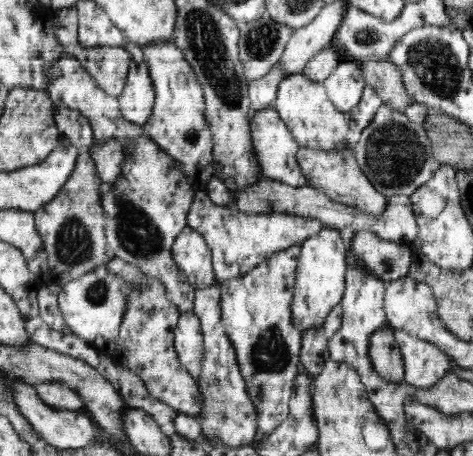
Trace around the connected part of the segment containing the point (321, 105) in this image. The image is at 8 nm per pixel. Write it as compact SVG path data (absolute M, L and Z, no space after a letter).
M302 72L286 76L280 82L276 110L299 146L322 152L338 151L343 146L350 149L353 146L349 138L350 125L346 113L340 112L330 102L322 82L307 80Z

